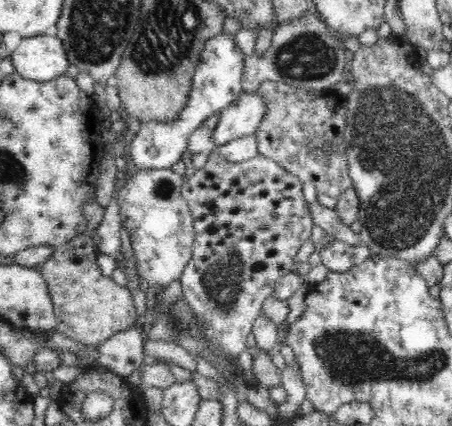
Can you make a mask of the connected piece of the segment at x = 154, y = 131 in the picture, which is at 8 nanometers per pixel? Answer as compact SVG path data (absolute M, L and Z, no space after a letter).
M221 33L221 35L210 39L202 50L200 63L198 63L195 69L192 89L190 90L186 107L182 109L178 120L166 121L166 123L150 121L150 123L141 125L130 145L130 156L127 159L131 164L131 168L140 170L170 169L172 165L178 163L178 161L181 160L182 153L184 153L188 147L188 137L190 137L190 134L199 125L202 125L202 122L206 121L209 115L220 113L220 111L228 107L233 101L236 101L238 96L243 93L241 81L246 57L246 55L244 56L244 54L242 54L240 48L237 47L234 35L230 36Z

